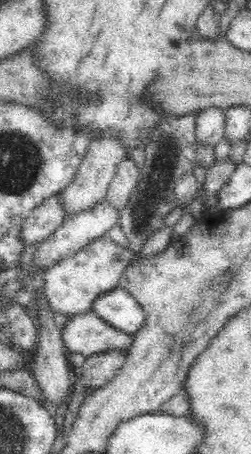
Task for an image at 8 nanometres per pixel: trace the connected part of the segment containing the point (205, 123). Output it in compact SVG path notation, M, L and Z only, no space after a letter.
M208 108L196 116L195 149L219 144L225 137L224 109Z

